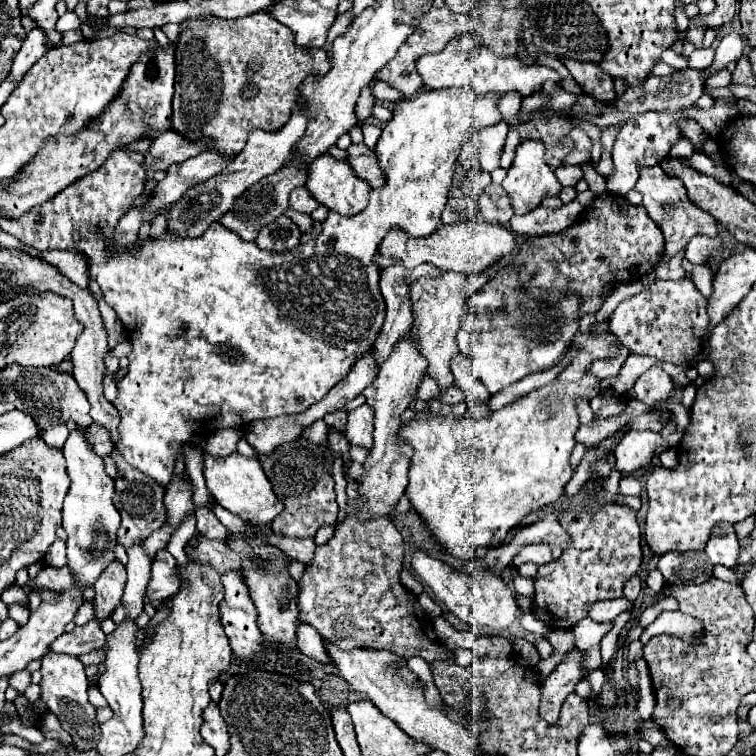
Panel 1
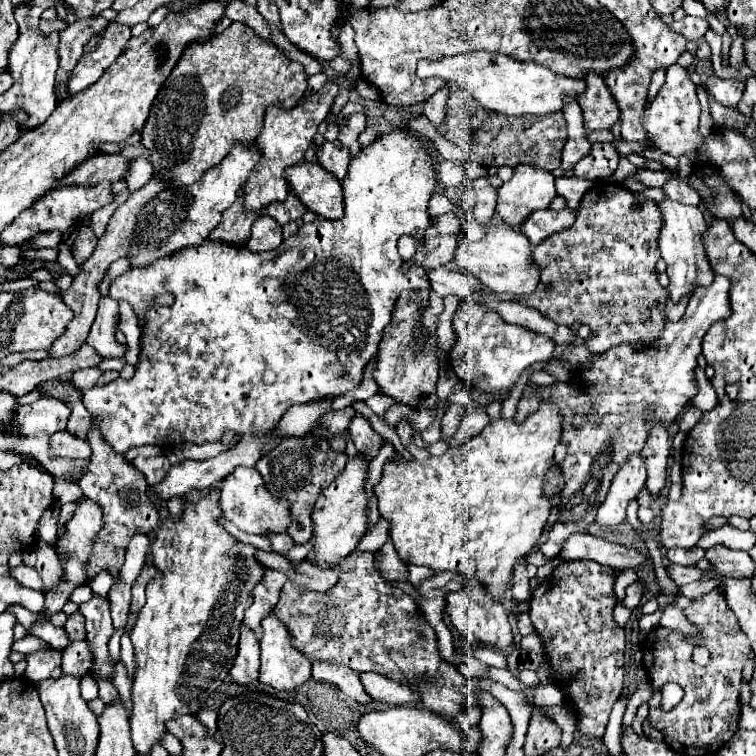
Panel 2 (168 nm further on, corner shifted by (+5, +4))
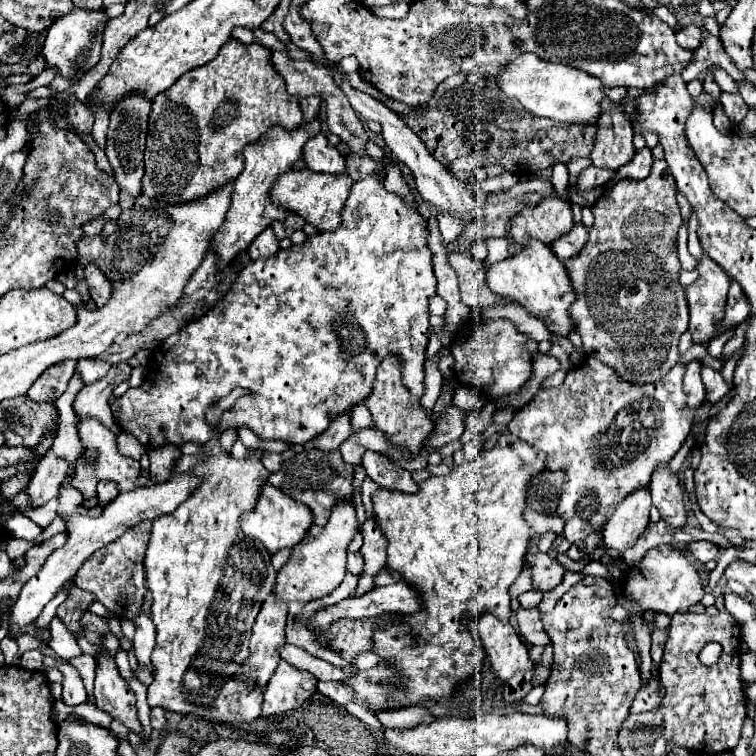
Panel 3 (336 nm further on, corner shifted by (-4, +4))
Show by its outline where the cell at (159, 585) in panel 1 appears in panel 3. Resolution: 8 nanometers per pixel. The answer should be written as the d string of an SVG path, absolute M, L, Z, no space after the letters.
M143 610L131 618L133 620L133 626L135 626L135 638L133 638L133 648L135 648L135 656L139 660L139 664L143 666L149 666L151 668L151 662L149 662L149 656L155 648L155 626L149 618L149 614L145 614Z

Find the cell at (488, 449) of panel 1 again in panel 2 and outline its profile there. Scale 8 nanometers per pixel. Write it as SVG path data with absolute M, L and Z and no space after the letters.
M544 402L540 404L538 412L534 412L532 416L526 418L526 422L522 426L516 426L512 420L494 420L490 422L490 426L486 426L478 436L474 436L472 440L468 440L464 446L460 448L450 448L446 450L446 454L442 456L432 456L424 462L418 462L418 460L412 460L412 462L404 462L400 460L398 456L388 460L386 466L384 466L384 474L382 474L382 480L374 486L374 494L378 498L378 508L380 508L380 516L384 520L390 522L390 540L394 542L396 546L396 552L400 556L402 562L406 564L416 564L416 566L428 566L432 568L434 572L442 572L442 570L448 570L448 572L460 572L464 576L464 584L468 584L470 580L476 580L480 582L492 596L496 602L502 600L506 588L508 588L508 582L512 578L512 570L514 570L514 564L526 556L538 542L544 526L546 526L546 520L548 520L548 514L550 514L550 498L544 496L542 492L542 484L544 484L544 474L550 470L550 460L554 456L554 446L560 442L560 434L562 434L562 416L558 416L558 408L554 408L552 402Z

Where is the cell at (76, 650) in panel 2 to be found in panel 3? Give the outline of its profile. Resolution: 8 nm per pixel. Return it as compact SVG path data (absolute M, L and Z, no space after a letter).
M69 662L59 664L59 670L63 674L63 702L69 706L77 706L85 702L87 694L85 694L85 686L79 670Z

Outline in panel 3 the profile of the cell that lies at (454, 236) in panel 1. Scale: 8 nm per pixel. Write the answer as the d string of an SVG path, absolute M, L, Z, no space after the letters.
M531 240L527 248L521 248L513 256L497 262L487 264L487 286L499 294L509 296L523 304L529 312L533 312L537 318L545 318L549 322L549 330L557 332L561 336L567 336L573 328L573 322L569 318L569 304L575 300L575 292L569 284L565 266L557 260L557 256L551 252L547 244L539 244L539 240Z

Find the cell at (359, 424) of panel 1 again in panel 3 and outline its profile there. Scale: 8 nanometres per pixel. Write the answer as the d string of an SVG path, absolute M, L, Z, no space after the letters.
M367 450L363 456L363 466L367 470L367 476L381 484L383 488L389 490L401 490L407 494L417 492L417 484L411 478L411 474L403 468L399 468L395 462L391 462L387 456L383 456L381 452L373 452Z

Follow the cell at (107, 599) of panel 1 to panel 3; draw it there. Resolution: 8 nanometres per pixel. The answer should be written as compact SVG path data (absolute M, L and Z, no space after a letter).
M101 644L97 646L99 654L97 660L97 678L95 678L95 700L97 706L109 712L115 720L123 722L129 730L135 730L141 734L141 724L137 720L137 708L135 708L135 694L121 678L115 658L107 654L107 648Z

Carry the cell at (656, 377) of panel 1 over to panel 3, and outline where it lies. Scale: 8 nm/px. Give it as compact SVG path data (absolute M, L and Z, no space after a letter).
M663 464L663 468L655 470L655 476L649 484L653 506L661 512L661 520L665 520L669 526L679 528L687 522L685 514L685 490L679 484L679 476L671 470L669 464Z

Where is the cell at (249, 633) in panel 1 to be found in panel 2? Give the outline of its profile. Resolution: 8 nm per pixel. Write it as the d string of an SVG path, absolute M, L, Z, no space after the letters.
M242 626L238 656L230 670L230 676L232 676L232 682L252 688L258 680L258 674L260 674L260 646L256 636L246 626Z

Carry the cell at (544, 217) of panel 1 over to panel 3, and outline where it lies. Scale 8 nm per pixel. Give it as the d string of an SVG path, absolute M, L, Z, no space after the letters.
M575 222L571 232L565 232L563 236L559 236L559 240L555 240L555 244L551 244L549 248L553 250L553 254L561 260L567 260L575 254L579 254L579 250L585 246L589 234L587 234L587 226L583 222Z

